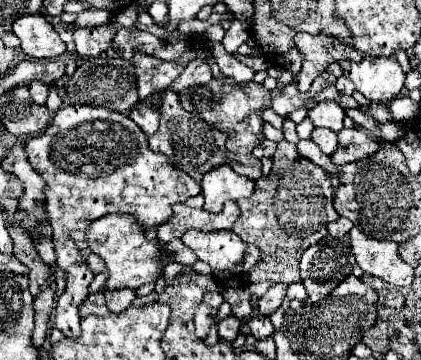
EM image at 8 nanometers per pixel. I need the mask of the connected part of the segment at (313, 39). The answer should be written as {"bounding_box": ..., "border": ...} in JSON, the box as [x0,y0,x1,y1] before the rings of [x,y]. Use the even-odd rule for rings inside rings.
{"bounding_box":[294,34,364,92],"border":[[[296,34],[294,44],[302,54],[302,70],[298,74],[298,90],[306,92],[312,80],[324,72],[332,62],[352,60],[360,62],[364,54],[356,52],[354,48],[344,46],[338,38],[326,34]]]}

